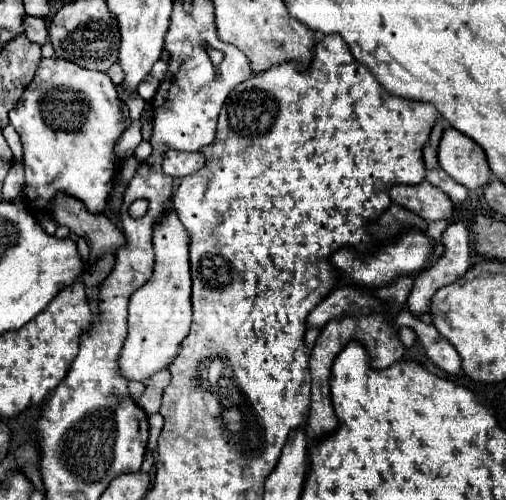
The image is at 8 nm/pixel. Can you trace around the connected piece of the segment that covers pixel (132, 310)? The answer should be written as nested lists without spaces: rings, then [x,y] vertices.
[[[167,210],[153,234],[155,272],[151,280],[133,292],[129,300],[129,334],[119,356],[119,374],[127,382],[145,384],[157,370],[167,368],[179,352],[181,340],[189,334],[191,306],[191,274],[189,274],[189,234],[181,228],[177,214]]]

